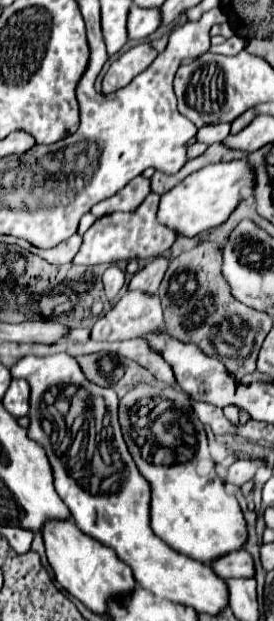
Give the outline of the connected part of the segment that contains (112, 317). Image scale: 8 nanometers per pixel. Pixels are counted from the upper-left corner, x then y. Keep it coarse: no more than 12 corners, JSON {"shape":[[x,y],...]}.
{"shape":[[127,292],[93,324],[91,340],[165,332],[159,298]]}

